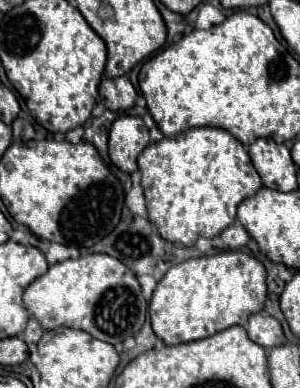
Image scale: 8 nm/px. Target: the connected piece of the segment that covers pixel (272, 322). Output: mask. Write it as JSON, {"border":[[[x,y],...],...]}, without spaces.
{"border":[[[257,312],[249,318],[249,326],[247,326],[247,334],[253,342],[265,346],[267,350],[273,346],[283,344],[283,330],[277,318],[265,314],[265,312]]]}

